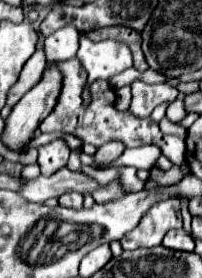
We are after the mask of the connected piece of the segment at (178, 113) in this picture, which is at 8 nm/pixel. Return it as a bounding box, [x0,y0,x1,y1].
[167,98,185,122]

